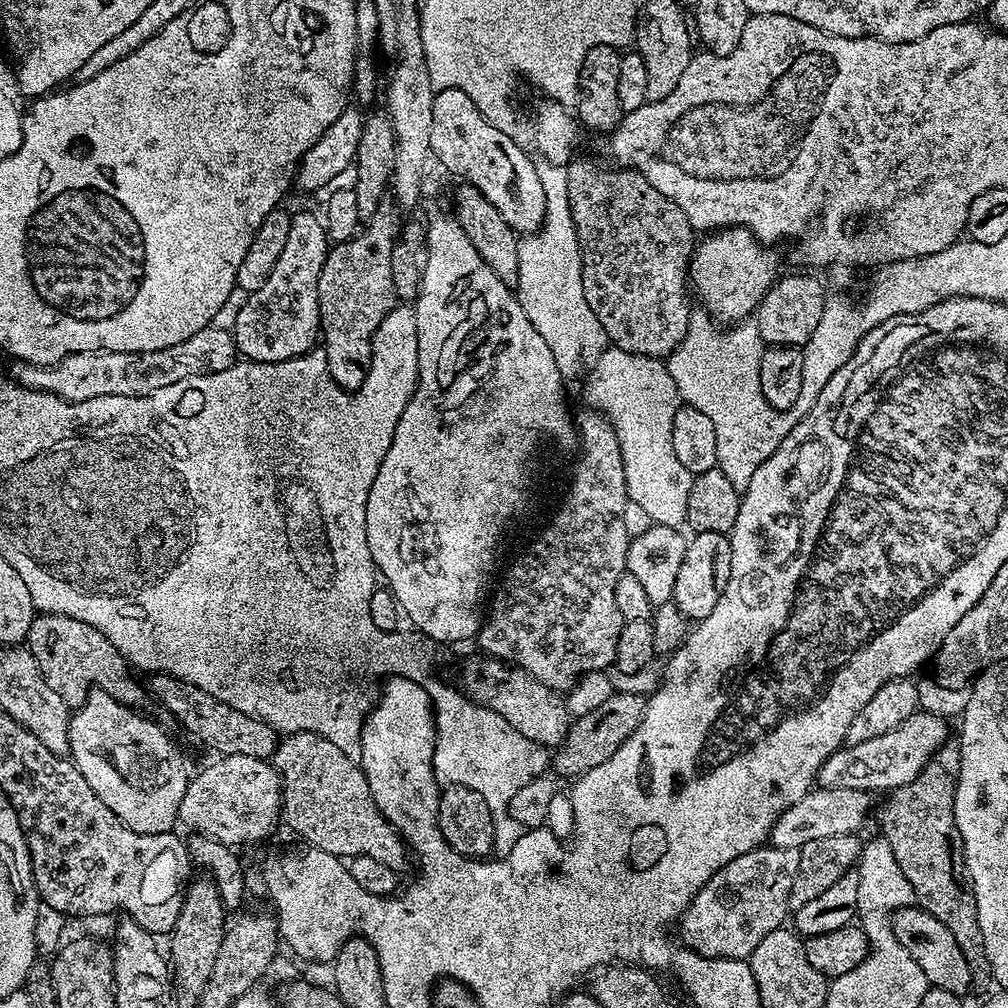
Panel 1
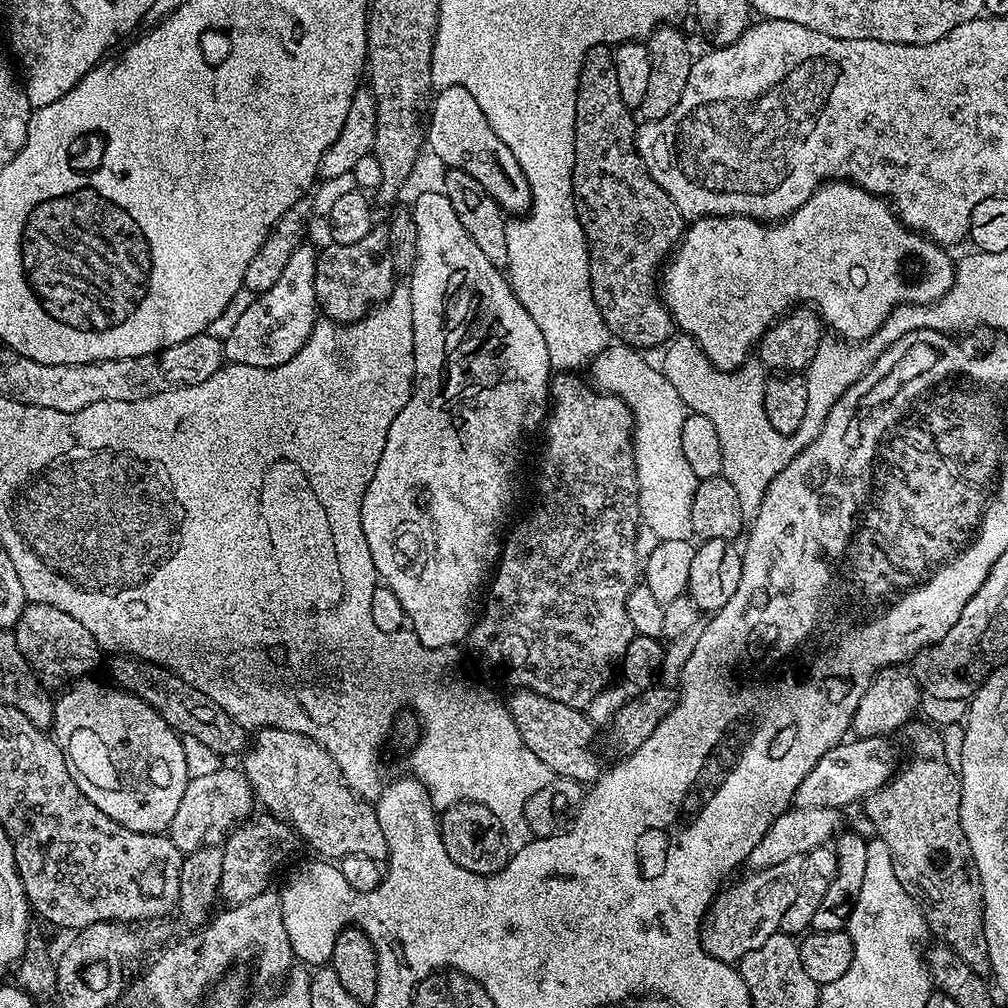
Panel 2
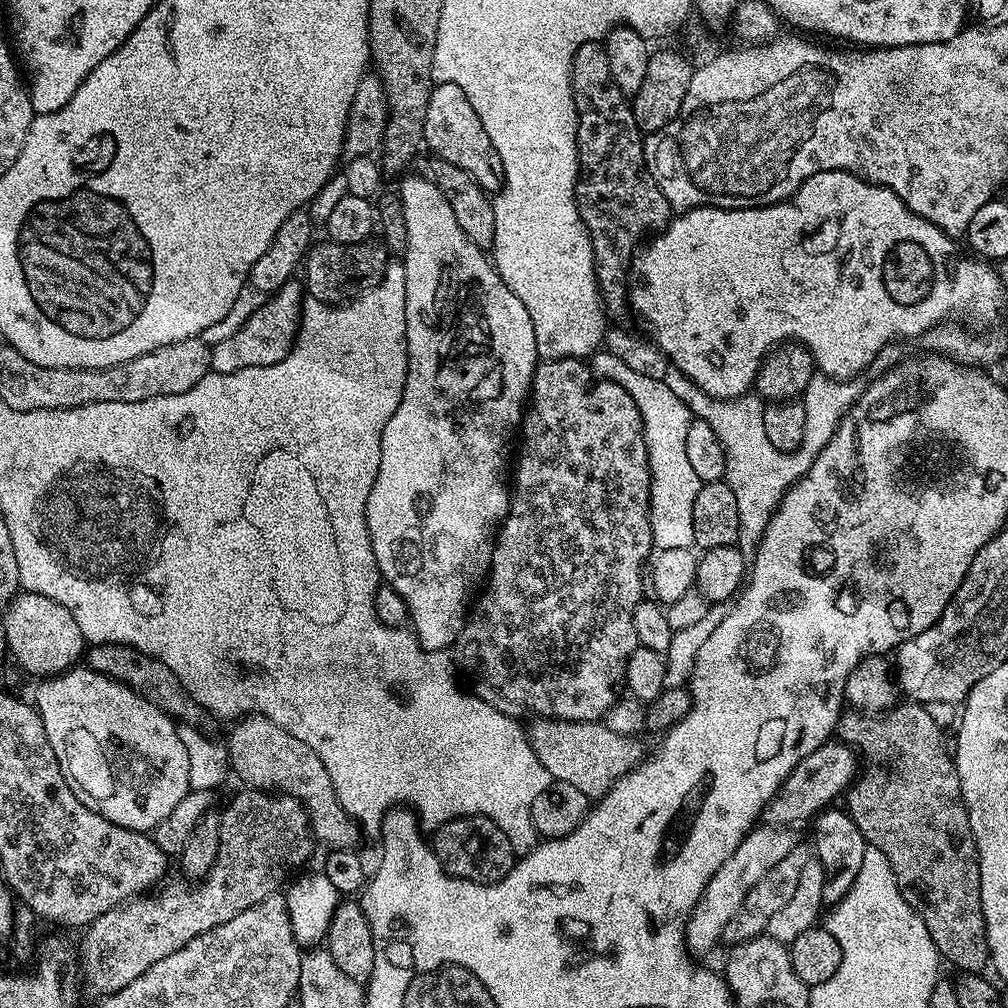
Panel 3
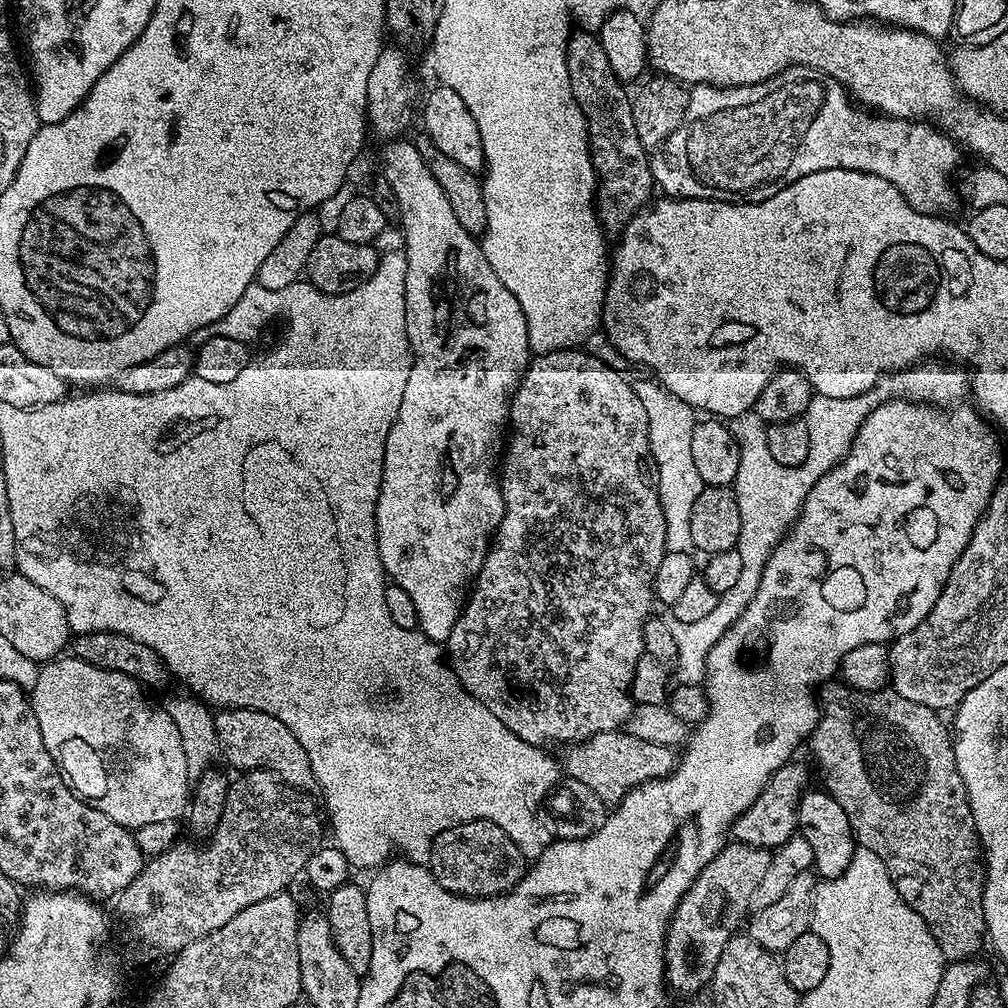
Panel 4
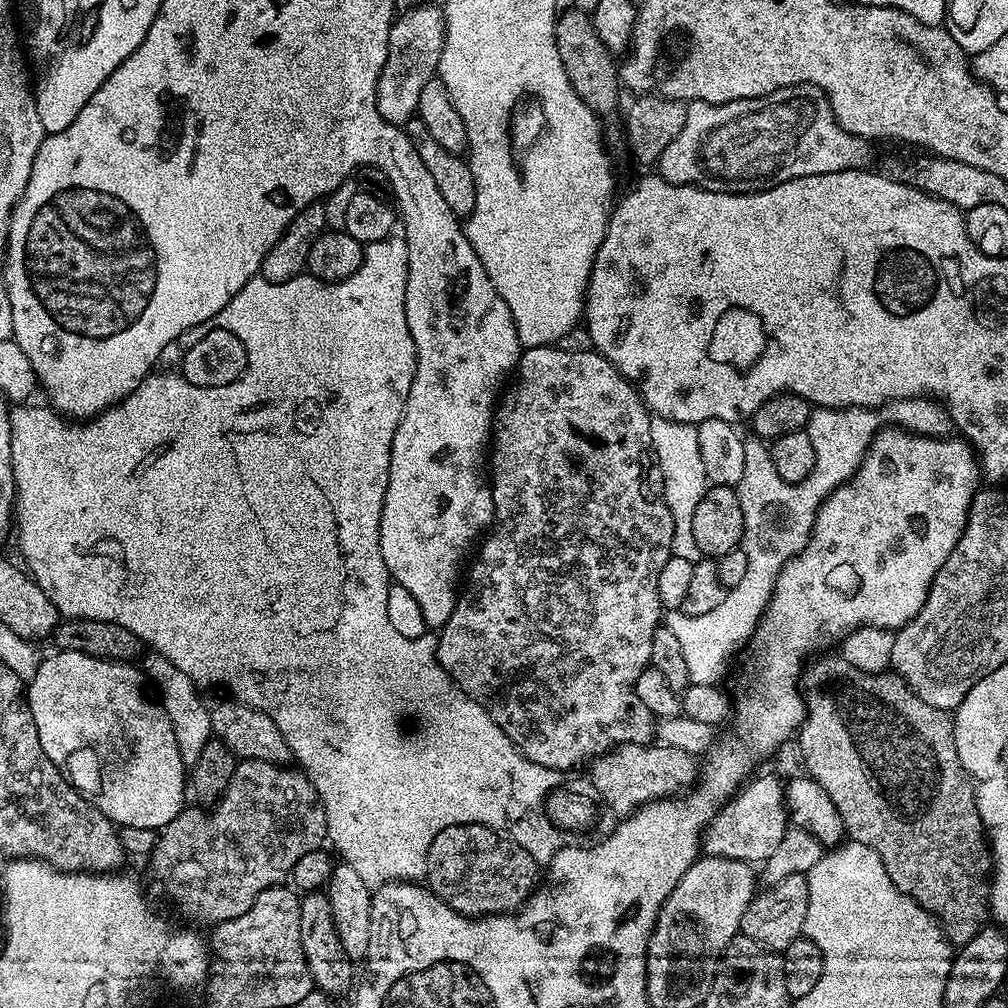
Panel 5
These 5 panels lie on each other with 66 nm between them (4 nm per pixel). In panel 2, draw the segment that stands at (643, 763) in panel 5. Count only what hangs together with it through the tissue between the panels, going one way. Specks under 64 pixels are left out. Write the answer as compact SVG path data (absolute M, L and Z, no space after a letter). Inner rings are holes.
M527 690L513 691L513 696L506 700L508 714L514 720L514 726L522 732L522 742L546 762L546 766L557 777L574 780L581 786L595 782L601 774L602 765L592 753L592 739L596 732L585 713L578 708L571 708L562 702L554 702L537 692Z

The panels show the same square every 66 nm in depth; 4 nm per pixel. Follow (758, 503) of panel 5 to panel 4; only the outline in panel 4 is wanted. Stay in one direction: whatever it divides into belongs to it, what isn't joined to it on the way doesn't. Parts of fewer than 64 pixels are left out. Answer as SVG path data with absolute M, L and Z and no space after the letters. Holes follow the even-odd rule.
M755 411L735 417L730 424L734 438L738 442L738 474L734 491L738 502L738 514L742 514L742 530L738 534L736 549L742 558L742 574L735 580L730 590L720 593L718 606L709 616L698 622L672 622L670 630L674 633L674 642L678 645L678 662L684 664L681 683L697 684L700 680L700 666L708 661L710 650L734 622L750 606L754 594L758 594L758 582L762 582L762 570L770 554L780 544L784 533L800 517L800 507L810 490L828 472L828 460L816 468L812 460L806 460L797 468L782 466L774 462L768 445L768 429Z

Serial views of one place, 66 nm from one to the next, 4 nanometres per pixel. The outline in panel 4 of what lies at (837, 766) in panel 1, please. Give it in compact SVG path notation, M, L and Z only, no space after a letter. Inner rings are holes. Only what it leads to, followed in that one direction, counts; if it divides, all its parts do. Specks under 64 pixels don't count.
M796 763L783 764L768 779L762 794L758 794L758 798L754 798L752 805L732 824L730 836L733 841L776 850L781 844L785 844L791 836L797 835L796 815L798 814L798 806L804 793L809 791L810 784L808 784L807 766Z

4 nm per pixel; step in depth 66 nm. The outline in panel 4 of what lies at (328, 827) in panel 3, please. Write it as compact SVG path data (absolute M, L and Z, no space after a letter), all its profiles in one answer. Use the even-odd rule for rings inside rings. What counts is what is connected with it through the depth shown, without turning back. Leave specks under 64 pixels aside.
M226 708L215 713L216 733L220 743L219 755L236 770L251 770L262 768L265 772L273 772L279 780L286 782L292 788L308 790L316 783L312 773L310 758L306 758L306 750L290 734L278 718L253 708Z

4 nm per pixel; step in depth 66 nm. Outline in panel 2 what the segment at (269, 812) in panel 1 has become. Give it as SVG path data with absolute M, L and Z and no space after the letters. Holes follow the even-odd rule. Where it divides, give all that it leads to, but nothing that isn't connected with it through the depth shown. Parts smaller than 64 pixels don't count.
M222 766L205 777L188 781L168 831L169 839L185 854L206 845L221 845L229 831L253 815L255 789L241 769Z

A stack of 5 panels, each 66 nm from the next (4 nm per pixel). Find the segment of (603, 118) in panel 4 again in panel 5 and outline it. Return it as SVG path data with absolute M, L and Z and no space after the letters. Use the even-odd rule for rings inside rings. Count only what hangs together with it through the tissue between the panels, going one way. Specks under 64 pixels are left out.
M573 6L569 12L561 11L556 17L556 45L566 70L566 78L574 86L578 98L590 106L592 112L605 114L612 112L620 104L622 85L618 75L618 60L609 48L602 46L598 30L591 15L579 6Z

